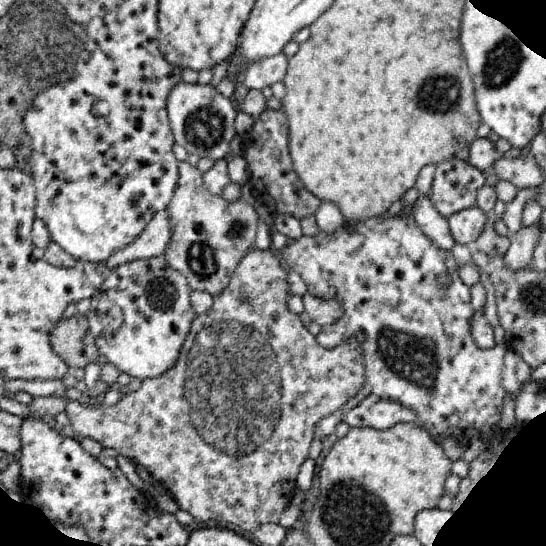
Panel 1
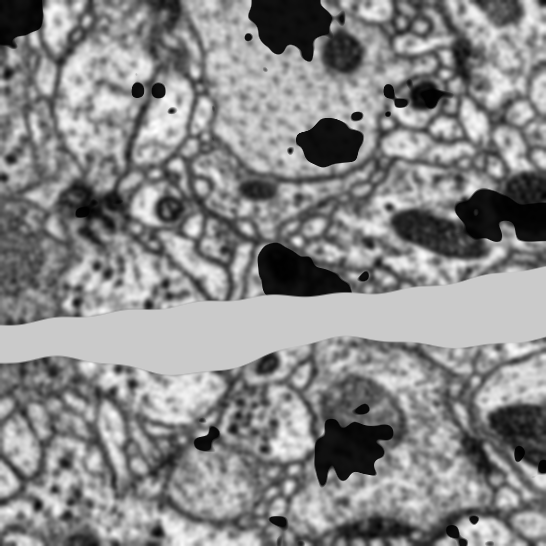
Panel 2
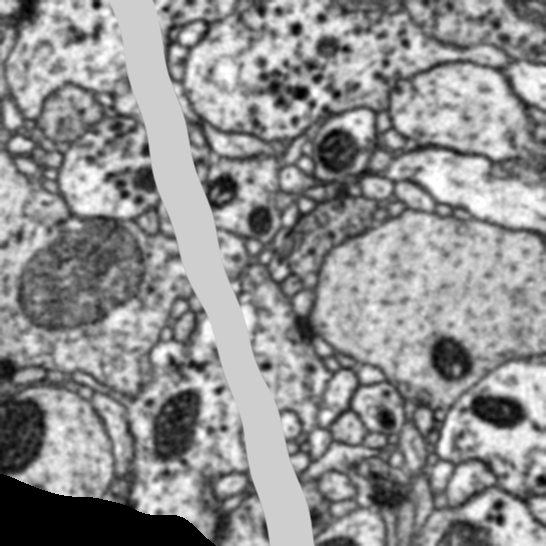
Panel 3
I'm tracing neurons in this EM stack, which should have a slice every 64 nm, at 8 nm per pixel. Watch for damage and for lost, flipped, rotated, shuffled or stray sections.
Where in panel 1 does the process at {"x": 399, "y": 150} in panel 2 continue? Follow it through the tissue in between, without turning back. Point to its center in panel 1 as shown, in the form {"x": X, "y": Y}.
{"x": 434, "y": 225}

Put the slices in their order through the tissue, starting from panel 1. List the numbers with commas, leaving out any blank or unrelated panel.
1, 3, 2

